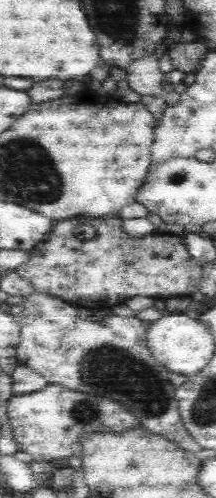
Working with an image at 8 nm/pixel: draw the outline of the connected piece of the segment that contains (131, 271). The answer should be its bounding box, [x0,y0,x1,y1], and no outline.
[16,215,200,314]

